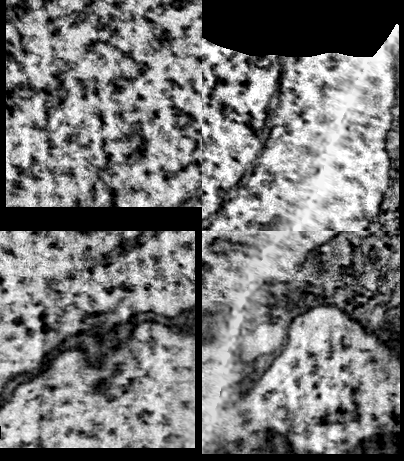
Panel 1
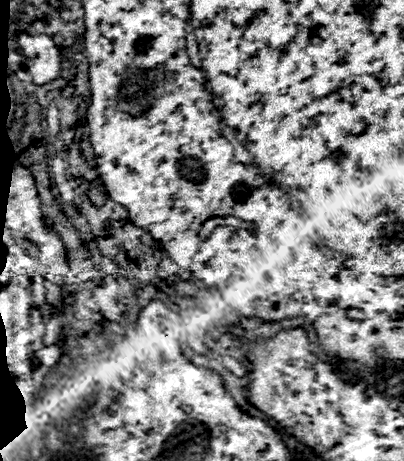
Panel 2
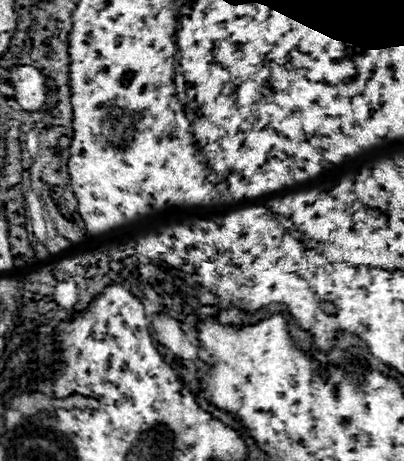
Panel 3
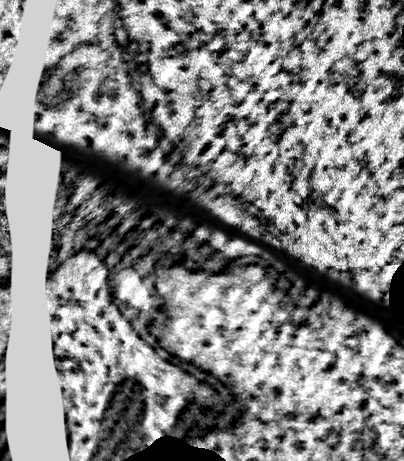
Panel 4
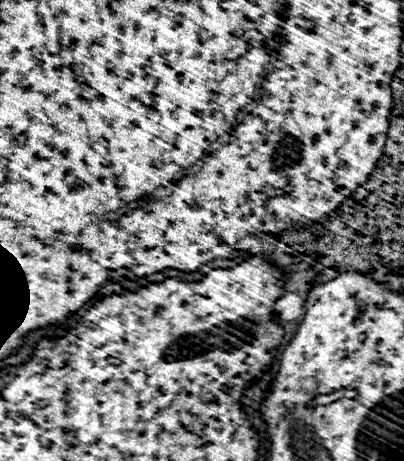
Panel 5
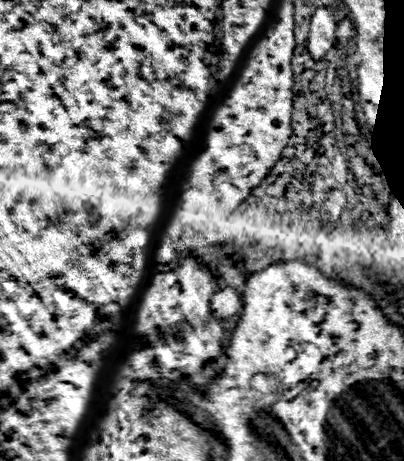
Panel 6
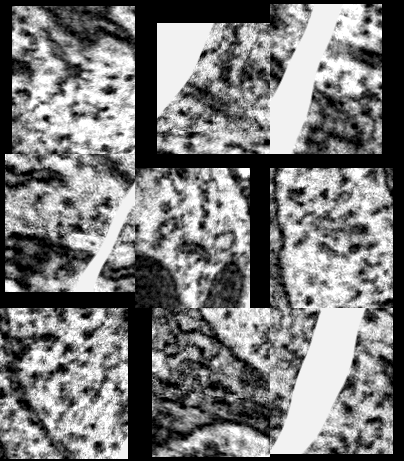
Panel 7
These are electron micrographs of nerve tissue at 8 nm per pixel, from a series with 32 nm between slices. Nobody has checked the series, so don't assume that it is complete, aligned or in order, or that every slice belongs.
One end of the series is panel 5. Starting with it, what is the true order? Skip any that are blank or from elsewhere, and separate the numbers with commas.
5, 6, 7, 1, 4, 3, 2

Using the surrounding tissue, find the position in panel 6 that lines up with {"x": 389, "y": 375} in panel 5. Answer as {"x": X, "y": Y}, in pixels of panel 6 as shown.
{"x": 348, "y": 365}

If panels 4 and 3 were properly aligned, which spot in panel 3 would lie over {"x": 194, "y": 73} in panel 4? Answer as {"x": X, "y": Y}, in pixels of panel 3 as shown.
{"x": 242, "y": 107}

